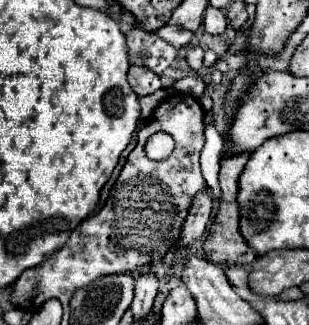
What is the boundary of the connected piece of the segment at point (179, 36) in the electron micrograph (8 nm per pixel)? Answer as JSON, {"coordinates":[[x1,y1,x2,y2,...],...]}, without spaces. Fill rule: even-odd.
{"coordinates":[[164,25,154,34,158,37,163,37,165,41,169,41,175,47,185,47,193,39,193,35,187,35,187,31,181,31,179,27,171,27,171,25]]}

